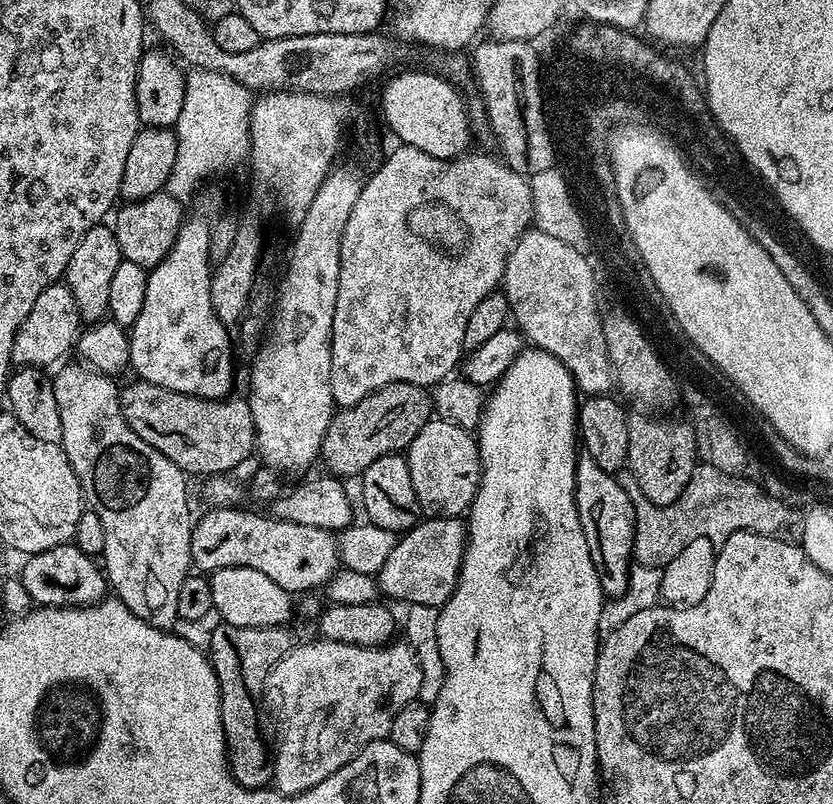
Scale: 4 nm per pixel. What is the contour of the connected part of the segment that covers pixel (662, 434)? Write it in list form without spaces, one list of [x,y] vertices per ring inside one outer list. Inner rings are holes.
[[[647,411],[628,412],[630,430],[630,450],[628,451],[627,471],[634,474],[642,494],[655,504],[674,502],[686,490],[694,474],[698,457],[696,453],[695,430],[687,419],[677,424],[667,424],[664,420],[655,420],[647,416]]]

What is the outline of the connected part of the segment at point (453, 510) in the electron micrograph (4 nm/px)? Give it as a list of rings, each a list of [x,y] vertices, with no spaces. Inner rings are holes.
[[[433,418],[418,430],[414,442],[406,450],[410,466],[410,482],[414,482],[414,494],[420,503],[420,511],[425,517],[455,516],[463,517],[476,497],[480,485],[480,451],[476,437],[471,431],[457,424],[451,424],[439,418]]]

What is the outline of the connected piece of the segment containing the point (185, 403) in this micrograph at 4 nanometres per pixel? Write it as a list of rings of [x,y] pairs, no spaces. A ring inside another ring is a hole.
[[[132,378],[128,385],[120,388],[120,405],[130,430],[134,430],[142,442],[150,442],[154,450],[166,454],[166,458],[189,477],[207,478],[231,473],[231,468],[253,455],[256,447],[254,418],[247,399],[240,397],[239,400],[238,396],[207,400]]]

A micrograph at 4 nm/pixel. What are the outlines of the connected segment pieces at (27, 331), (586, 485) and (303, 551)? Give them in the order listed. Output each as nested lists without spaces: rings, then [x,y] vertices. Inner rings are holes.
[[[57,282],[46,286],[42,294],[38,294],[38,302],[34,302],[34,310],[26,314],[26,322],[18,330],[12,347],[13,365],[25,368],[47,369],[48,364],[55,365],[63,361],[72,343],[77,343],[82,332],[82,321],[78,314],[78,302],[74,300],[74,294],[70,292],[67,284]],[[55,360],[60,360],[56,361]]]
[[[581,455],[576,462],[576,505],[582,522],[582,534],[586,534],[586,546],[590,546],[590,559],[598,570],[598,582],[605,597],[621,596],[628,588],[630,570],[634,563],[632,547],[636,529],[636,511],[630,502],[630,494],[618,486],[613,473],[602,470],[594,458]]]
[[[244,506],[234,508],[207,509],[204,517],[195,521],[192,530],[192,562],[201,573],[211,574],[226,566],[250,566],[250,570],[262,570],[266,578],[278,582],[282,590],[293,594],[308,592],[311,588],[323,589],[328,579],[341,567],[340,551],[336,545],[336,536],[318,526],[298,526],[298,522],[278,520],[271,515],[259,516],[256,512],[247,512]]]

